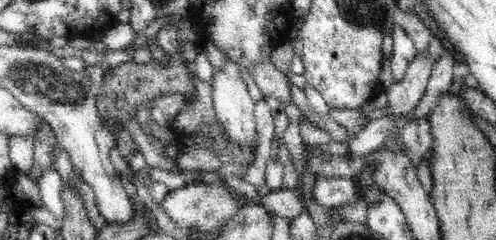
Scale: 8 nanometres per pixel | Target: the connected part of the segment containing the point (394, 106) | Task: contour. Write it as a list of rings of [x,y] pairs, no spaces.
[[[431,34],[428,48],[417,53],[416,58],[408,66],[404,79],[401,82],[393,83],[385,90],[386,107],[369,111],[366,122],[369,123],[372,119],[385,117],[386,114],[389,114],[391,118],[401,116],[401,120],[404,120],[406,114],[410,114],[418,106],[418,102],[422,100],[430,81],[434,63],[444,53],[442,40],[436,34]]]

